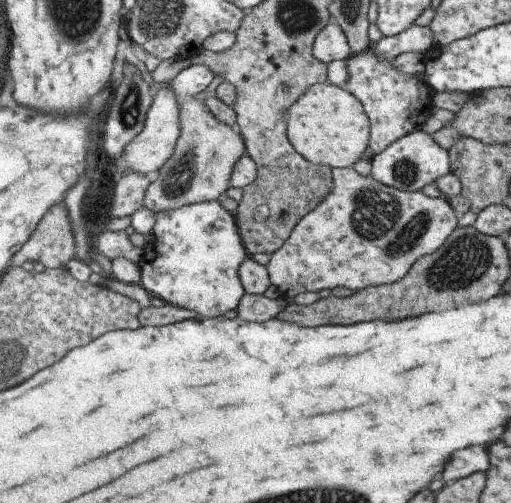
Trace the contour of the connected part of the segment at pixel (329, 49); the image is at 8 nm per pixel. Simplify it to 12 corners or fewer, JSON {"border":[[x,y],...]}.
{"border":[[331,21],[318,34],[313,54],[326,64],[353,56],[344,30]]}

